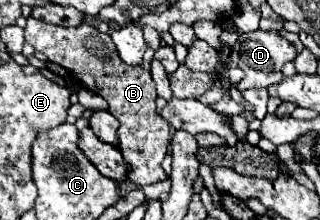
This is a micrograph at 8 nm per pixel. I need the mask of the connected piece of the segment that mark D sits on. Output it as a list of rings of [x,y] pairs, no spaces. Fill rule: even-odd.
[[[252,31],[252,33],[240,33],[236,45],[230,51],[230,63],[240,67],[246,77],[238,83],[238,89],[250,89],[250,87],[270,87],[274,83],[280,83],[282,73],[280,67],[286,61],[294,61],[296,57],[296,47],[292,43],[288,43],[286,39],[280,37],[278,31]]]

